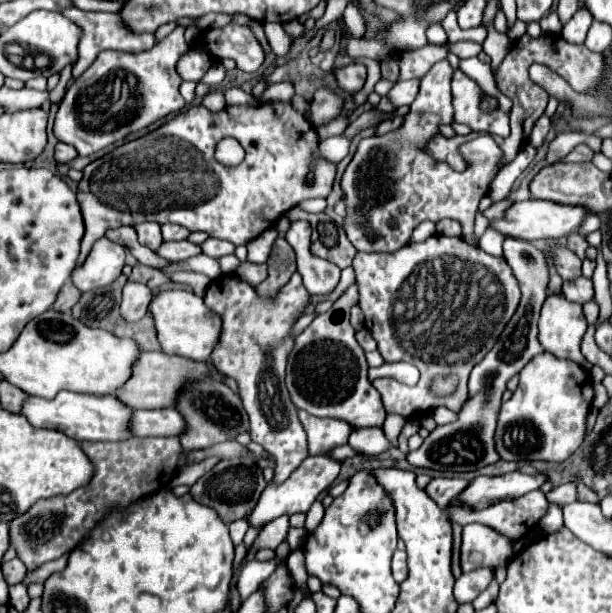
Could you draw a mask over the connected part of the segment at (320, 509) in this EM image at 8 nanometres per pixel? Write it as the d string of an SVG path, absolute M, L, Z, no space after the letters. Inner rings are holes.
M318 500L318 502L314 502L312 504L312 508L308 510L308 514L306 514L306 532L308 534L312 534L316 528L318 528L318 524L322 522L322 518L324 518L324 506L322 506L322 502Z

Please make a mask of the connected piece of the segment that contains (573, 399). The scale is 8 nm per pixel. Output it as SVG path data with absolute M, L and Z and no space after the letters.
M542 352L520 372L520 384L512 398L502 404L496 428L496 450L502 460L568 460L584 440L586 414L594 390L590 374L570 360L558 360Z

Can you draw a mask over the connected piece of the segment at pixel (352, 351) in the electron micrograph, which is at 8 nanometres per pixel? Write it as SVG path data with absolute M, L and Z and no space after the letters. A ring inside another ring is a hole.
M354 282L328 312L316 316L314 322L300 336L296 336L296 346L288 356L286 386L294 404L314 416L340 418L354 424L356 428L382 426L386 410L382 406L378 390L374 390L368 380L364 350L358 346L354 338L354 328L350 326L350 308L356 304L358 286ZM312 382L316 382L318 386L314 386Z

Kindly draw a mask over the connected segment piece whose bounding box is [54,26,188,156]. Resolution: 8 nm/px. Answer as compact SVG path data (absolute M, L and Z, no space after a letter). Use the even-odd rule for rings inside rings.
M178 26L152 50L138 54L120 50L100 52L94 64L64 94L54 120L54 136L58 142L74 146L78 156L90 156L126 138L130 132L178 112L184 106L184 98L178 92L182 78L176 72L176 62L186 50L184 28Z

